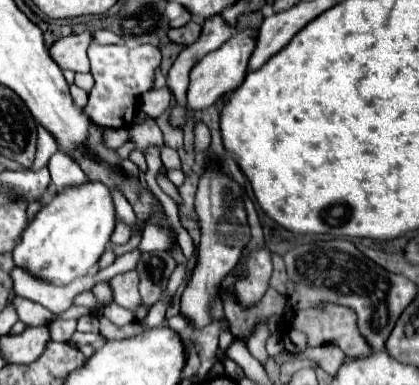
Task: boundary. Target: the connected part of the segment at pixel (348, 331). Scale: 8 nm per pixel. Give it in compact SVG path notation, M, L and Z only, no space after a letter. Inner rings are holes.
M326 305L322 309L306 309L296 313L292 327L298 327L308 335L308 345L318 347L336 341L346 357L364 357L370 347L358 335L356 315L346 307Z

